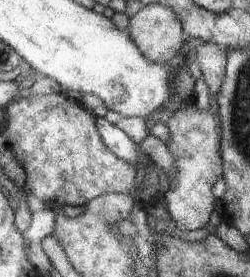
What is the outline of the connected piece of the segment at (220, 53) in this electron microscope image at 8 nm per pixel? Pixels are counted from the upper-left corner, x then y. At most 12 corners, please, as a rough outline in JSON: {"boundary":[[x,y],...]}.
{"boundary":[[206,43],[193,52],[209,92],[220,93],[226,50]]}

